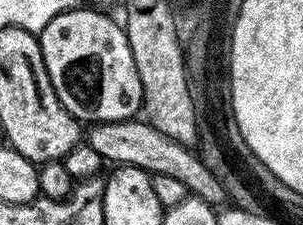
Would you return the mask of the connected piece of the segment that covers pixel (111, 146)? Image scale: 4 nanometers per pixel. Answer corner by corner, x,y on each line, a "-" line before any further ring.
134,118
119,122
103,122
89,124
87,128
87,143
91,150
101,155
102,161
113,166
135,166
139,170
153,176
168,174
170,178
179,178
183,182
186,193
199,197
203,202
214,206
226,203
227,197
223,186
213,177
211,170
201,161
200,155
192,147
167,138
167,134
159,131
148,119

